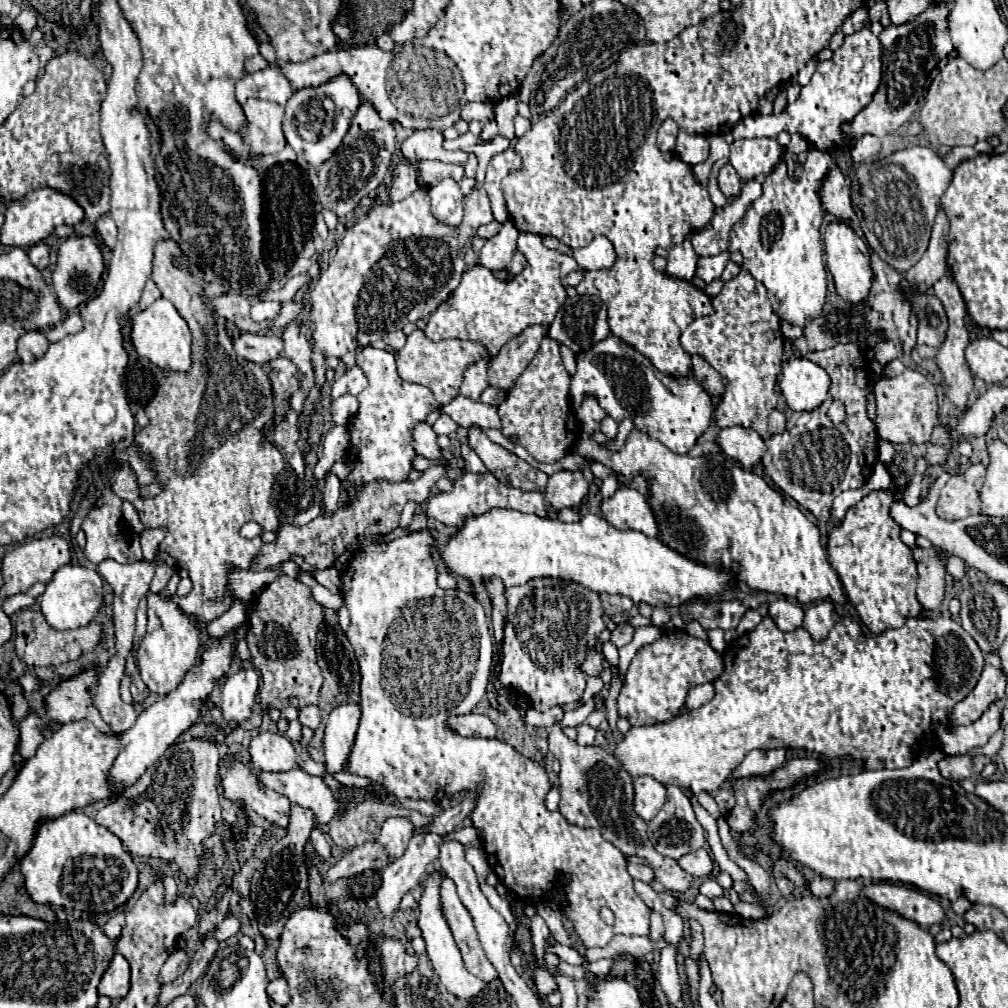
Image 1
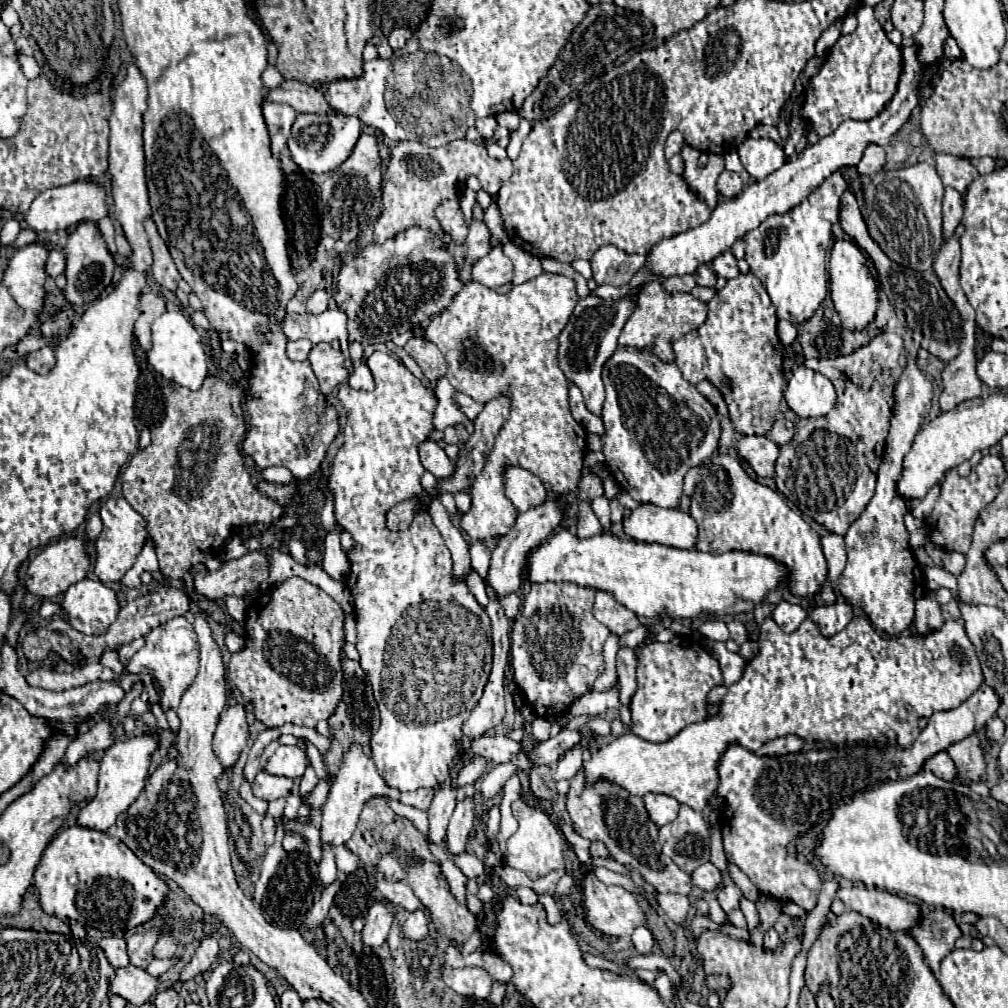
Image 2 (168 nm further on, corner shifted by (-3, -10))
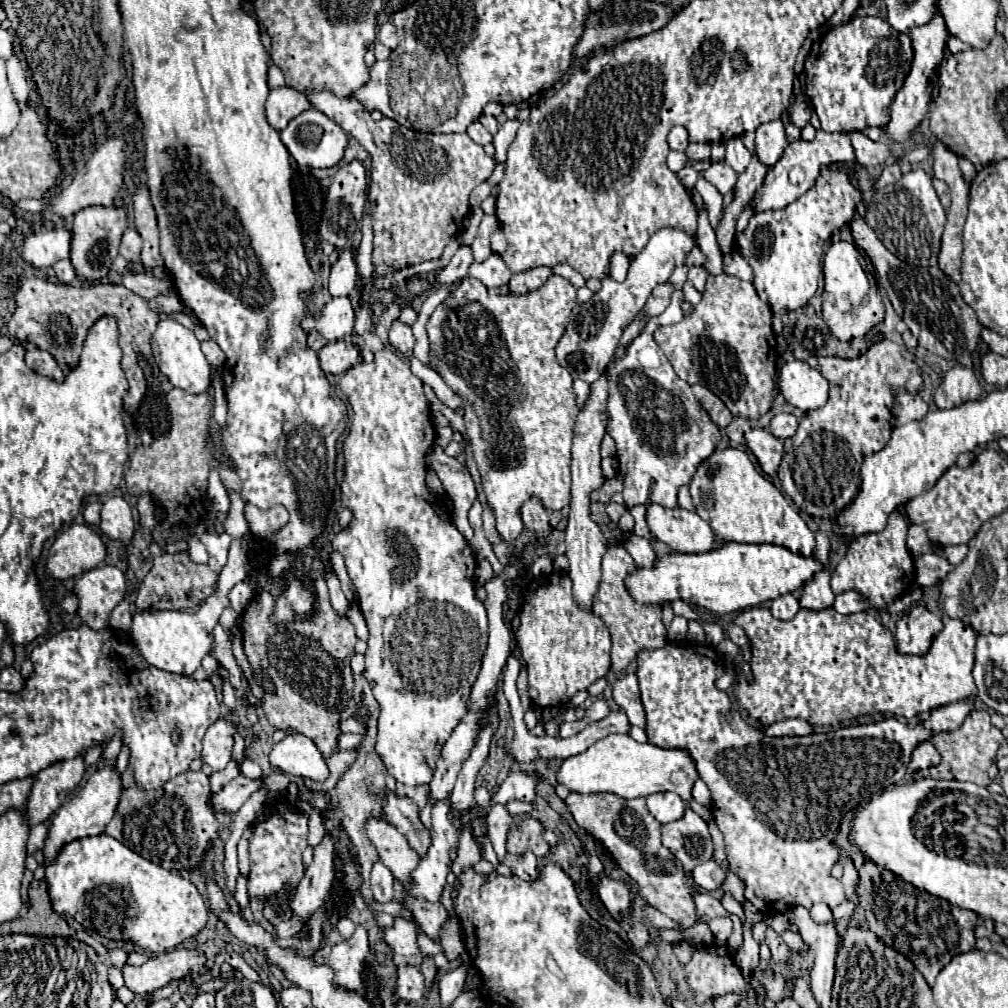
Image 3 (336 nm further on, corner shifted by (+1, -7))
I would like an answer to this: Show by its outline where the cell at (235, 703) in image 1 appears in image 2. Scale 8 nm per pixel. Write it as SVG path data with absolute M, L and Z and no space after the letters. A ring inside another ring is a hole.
M229 706L227 712L221 714L213 736L213 752L225 770L233 768L239 760L241 750L247 746L249 726L245 718L245 706Z

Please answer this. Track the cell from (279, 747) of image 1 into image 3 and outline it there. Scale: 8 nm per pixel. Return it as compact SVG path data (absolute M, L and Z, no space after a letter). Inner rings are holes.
M301 733L287 735L283 741L273 745L269 753L269 763L283 773L309 777L313 781L321 781L325 779L325 775L329 775L321 751L311 739Z

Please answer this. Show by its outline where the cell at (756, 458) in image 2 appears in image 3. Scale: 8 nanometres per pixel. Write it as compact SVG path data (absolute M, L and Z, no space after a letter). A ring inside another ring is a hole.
M751 429L745 433L745 443L757 457L763 473L775 475L783 457L783 441L765 429Z

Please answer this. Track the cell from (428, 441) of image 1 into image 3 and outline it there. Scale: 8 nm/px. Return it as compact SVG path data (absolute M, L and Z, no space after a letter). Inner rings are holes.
M433 443L433 447L427 451L425 459L427 459L429 469L433 469L437 473L437 477L441 479L445 493L453 499L453 505L455 505L453 525L461 531L461 535L467 541L471 541L473 529L467 521L467 513L469 513L469 507L473 505L473 501L477 499L477 493L475 493L475 485L473 485L469 471L455 457L445 455L445 451L437 443Z

